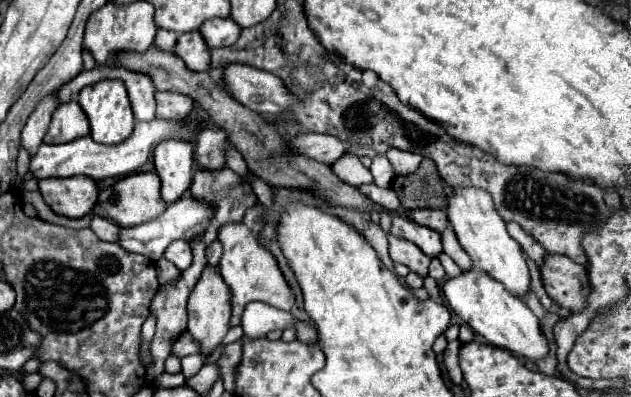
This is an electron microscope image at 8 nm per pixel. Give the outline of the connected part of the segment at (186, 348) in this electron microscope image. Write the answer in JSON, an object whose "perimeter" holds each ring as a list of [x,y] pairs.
{"perimeter":[[[184,331],[178,341],[172,345],[172,355],[176,357],[186,357],[186,355],[192,355],[192,353],[199,353],[200,345],[196,341],[192,341],[192,335],[188,331]]]}

